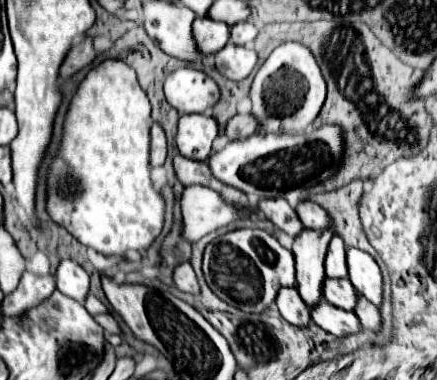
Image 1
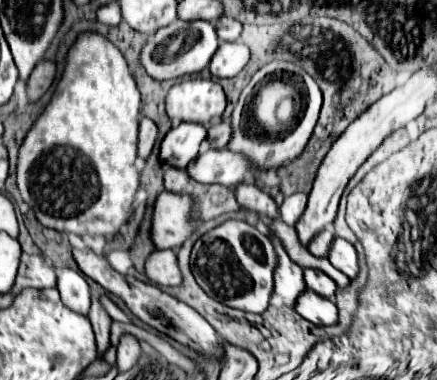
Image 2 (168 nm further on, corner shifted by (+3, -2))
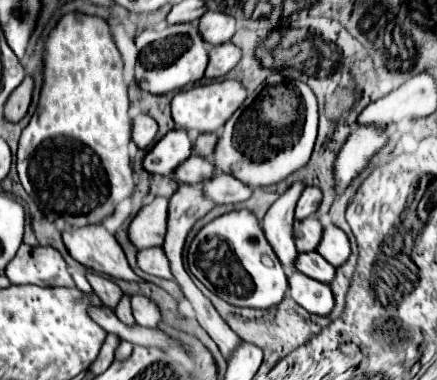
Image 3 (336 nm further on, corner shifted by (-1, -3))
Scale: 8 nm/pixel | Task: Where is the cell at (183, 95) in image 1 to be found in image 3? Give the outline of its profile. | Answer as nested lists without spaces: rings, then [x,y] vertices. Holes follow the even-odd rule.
[[[222,80],[222,82],[214,82],[214,84],[202,84],[202,86],[194,86],[186,92],[182,90],[172,98],[172,118],[174,118],[175,127],[188,130],[192,140],[196,139],[198,134],[216,132],[240,108],[244,98],[246,98],[246,90],[236,80]]]

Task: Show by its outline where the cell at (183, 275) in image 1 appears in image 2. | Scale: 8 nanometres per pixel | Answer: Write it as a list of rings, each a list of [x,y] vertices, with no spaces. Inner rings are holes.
[[[170,249],[152,251],[150,257],[146,259],[144,269],[146,269],[146,277],[158,285],[180,285],[182,283],[182,273],[178,269],[176,253]]]

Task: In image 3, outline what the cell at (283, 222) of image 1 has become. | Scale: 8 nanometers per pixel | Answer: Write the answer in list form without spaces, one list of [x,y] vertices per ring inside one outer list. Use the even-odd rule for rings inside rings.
[[[218,172],[214,180],[208,180],[204,184],[204,192],[214,200],[214,204],[238,204],[252,196],[252,188],[224,172]]]

